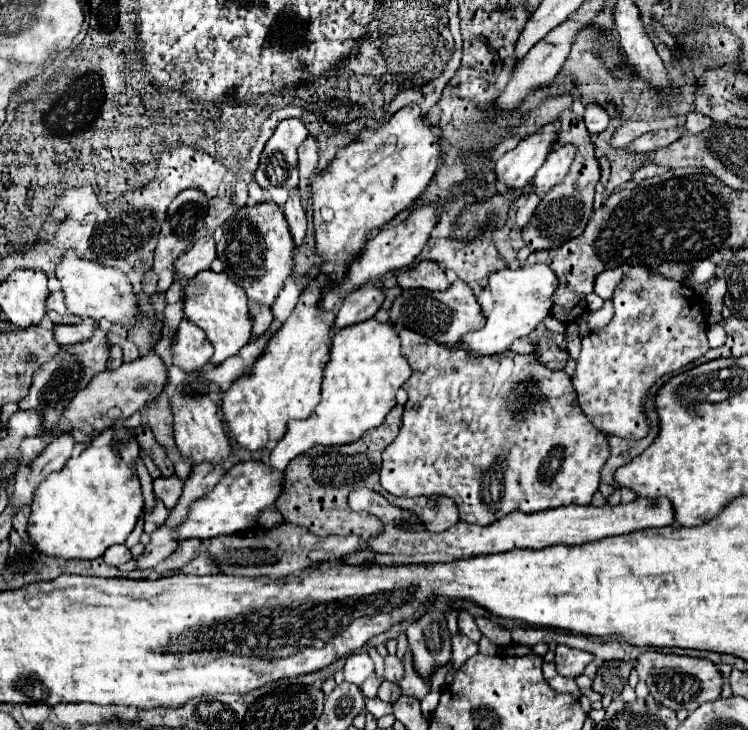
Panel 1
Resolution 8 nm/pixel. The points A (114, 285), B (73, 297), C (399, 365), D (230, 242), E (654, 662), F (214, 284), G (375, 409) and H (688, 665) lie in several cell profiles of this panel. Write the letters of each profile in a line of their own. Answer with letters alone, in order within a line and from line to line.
A B
C G
D
E H
F

